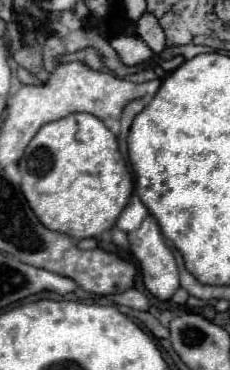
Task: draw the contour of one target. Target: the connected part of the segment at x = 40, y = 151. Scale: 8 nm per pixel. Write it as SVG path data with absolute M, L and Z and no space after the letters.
M80 112L44 124L28 144L20 164L22 192L48 228L76 240L108 232L132 194L132 176L118 150L116 136L92 114Z

